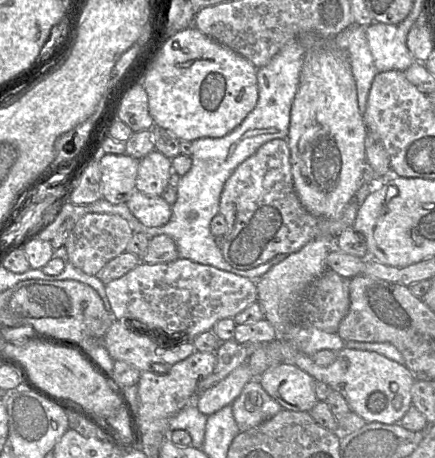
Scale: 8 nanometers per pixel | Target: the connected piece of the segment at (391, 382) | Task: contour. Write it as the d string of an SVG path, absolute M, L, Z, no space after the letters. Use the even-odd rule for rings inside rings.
M343 348L336 353L335 361L327 367L317 365L310 356L298 352L291 361L283 361L297 366L315 381L327 384L338 391L346 400L350 411L363 418L366 423L398 423L412 405L411 389L415 375L405 365L401 365L373 351ZM395 396L402 397L399 409L393 406Z

